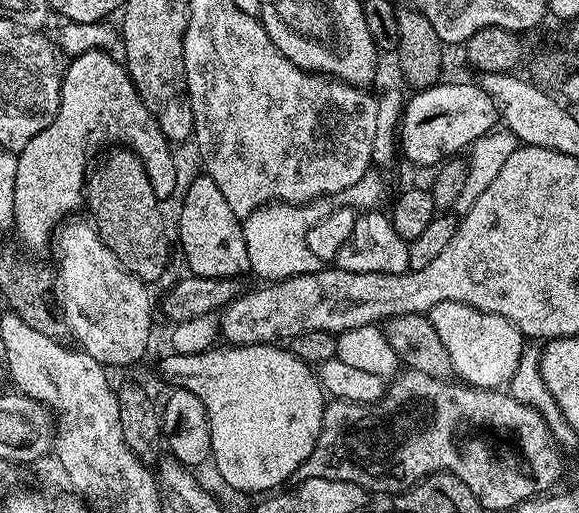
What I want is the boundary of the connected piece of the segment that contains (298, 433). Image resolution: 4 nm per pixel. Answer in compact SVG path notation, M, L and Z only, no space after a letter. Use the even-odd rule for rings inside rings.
M269 343L248 347L219 345L192 355L168 354L159 367L160 373L176 388L195 393L205 405L211 430L210 458L219 470L218 478L246 493L271 493L282 488L286 484L283 482L290 480L313 453L323 428L325 392L312 364L301 361L286 346Z

